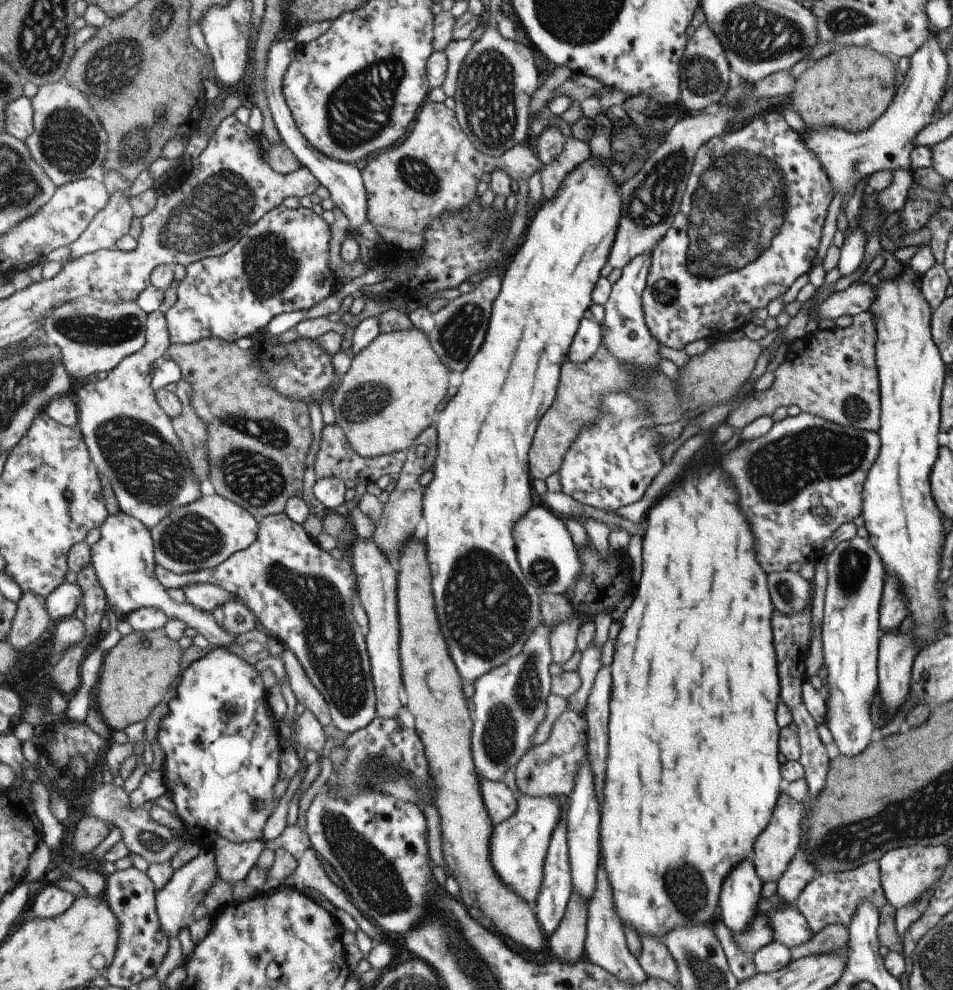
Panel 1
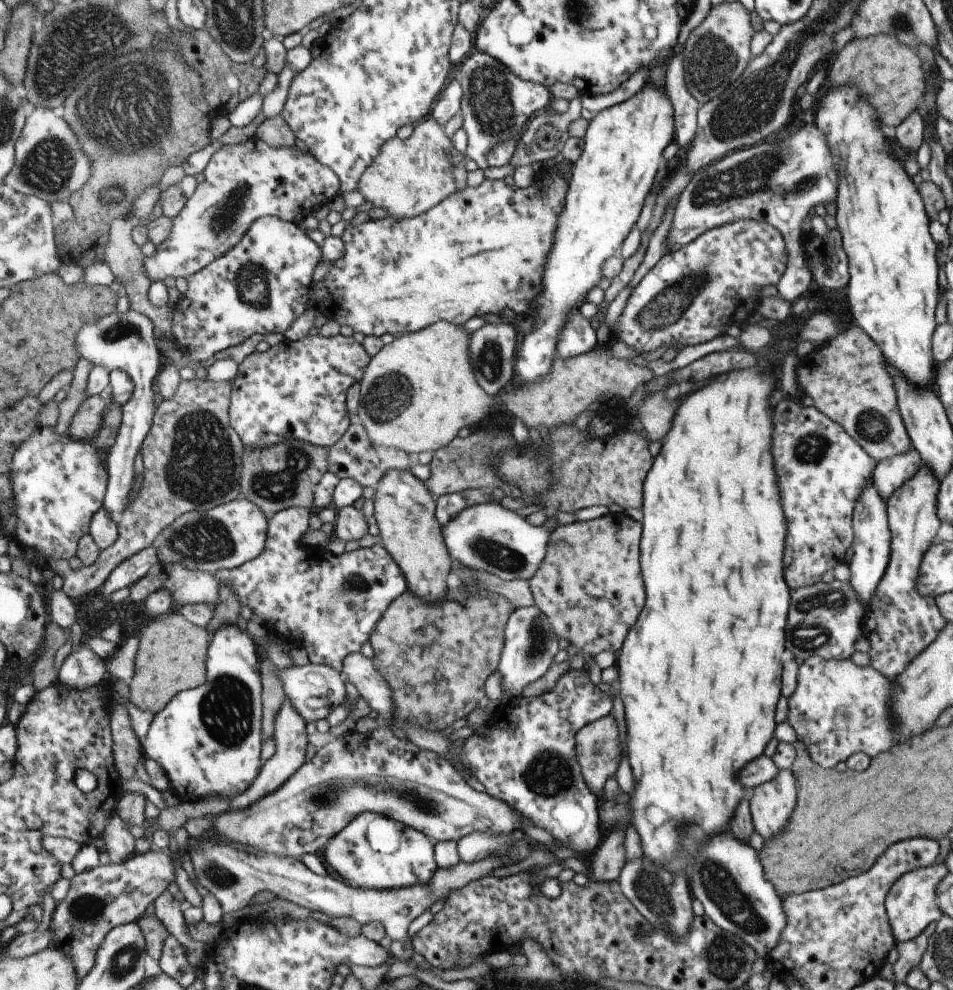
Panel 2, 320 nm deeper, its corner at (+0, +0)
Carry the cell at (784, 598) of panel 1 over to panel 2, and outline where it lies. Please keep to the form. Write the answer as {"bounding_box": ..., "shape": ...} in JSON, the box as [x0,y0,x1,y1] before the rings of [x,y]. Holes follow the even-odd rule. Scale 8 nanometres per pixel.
{"bounding_box":[785,579,864,661],"shape":[[[834,579],[828,583],[819,581],[803,587],[803,590],[799,588],[791,594],[785,646],[795,658],[802,661],[812,656],[825,660],[847,660],[855,652],[855,640],[862,635],[864,610],[849,583]]]}

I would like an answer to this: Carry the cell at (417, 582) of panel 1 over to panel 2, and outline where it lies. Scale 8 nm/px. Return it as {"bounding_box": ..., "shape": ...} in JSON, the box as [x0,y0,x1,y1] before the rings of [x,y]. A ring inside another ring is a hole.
{"bounding_box":[373,469,451,602],"shape":[[[408,469],[386,470],[373,489],[373,521],[383,542],[382,547],[402,569],[407,590],[425,602],[439,602],[446,591],[451,558],[434,515],[435,498],[427,490],[426,484]]]}

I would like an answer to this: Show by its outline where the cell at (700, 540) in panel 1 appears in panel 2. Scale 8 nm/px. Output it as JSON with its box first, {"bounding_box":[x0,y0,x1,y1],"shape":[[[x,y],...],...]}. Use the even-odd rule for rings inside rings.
{"bounding_box":[616,368,789,876],"shape":[[[747,368],[743,370],[731,370],[725,372],[713,380],[709,380],[705,386],[701,385],[689,394],[685,395],[677,405],[671,417],[671,428],[667,430],[659,454],[652,458],[652,465],[648,468],[645,478],[642,480],[642,505],[643,518],[641,518],[642,531],[638,544],[638,563],[643,584],[645,584],[645,606],[641,614],[637,615],[637,622],[632,624],[630,631],[625,635],[621,648],[617,652],[616,664],[619,671],[618,680],[619,696],[623,700],[625,708],[625,732],[627,732],[627,762],[631,766],[633,778],[635,778],[635,790],[631,794],[631,822],[633,828],[640,836],[643,857],[647,857],[652,863],[661,864],[663,868],[671,872],[687,876],[689,871],[689,858],[695,854],[701,840],[709,834],[721,832],[725,824],[731,818],[733,804],[743,796],[743,788],[737,784],[735,776],[737,772],[747,764],[747,760],[757,758],[767,740],[773,734],[773,710],[775,702],[779,698],[779,674],[781,674],[781,662],[779,654],[785,650],[785,622],[787,622],[787,610],[789,610],[789,590],[785,586],[785,580],[781,576],[781,554],[783,554],[783,542],[785,542],[785,516],[779,502],[777,492],[777,476],[773,472],[773,460],[771,460],[771,406],[769,406],[769,394],[773,387],[773,377],[770,371],[751,372]]]}

